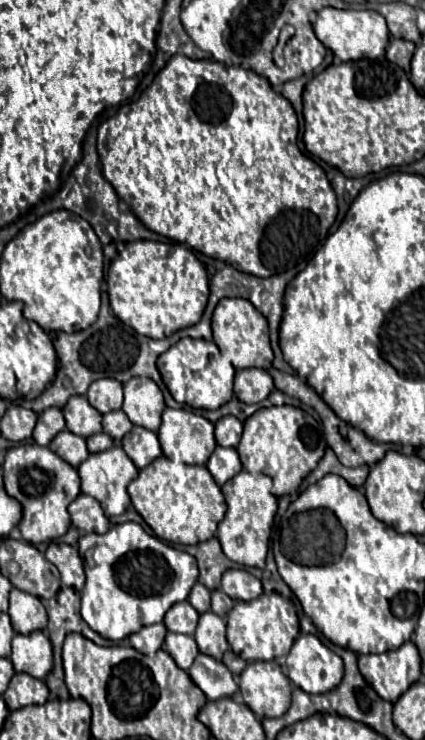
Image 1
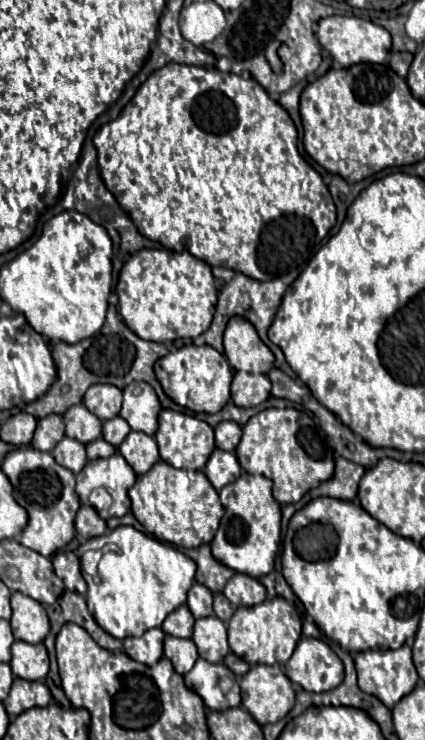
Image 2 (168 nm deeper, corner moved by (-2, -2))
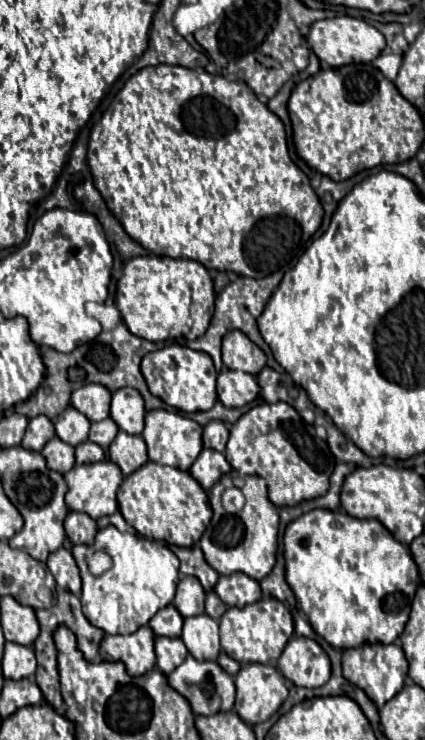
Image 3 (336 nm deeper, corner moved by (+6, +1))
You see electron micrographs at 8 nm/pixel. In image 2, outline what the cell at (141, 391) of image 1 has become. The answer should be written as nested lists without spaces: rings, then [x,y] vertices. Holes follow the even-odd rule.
[[[132,381],[124,389],[124,403],[120,417],[128,421],[132,431],[154,435],[158,429],[158,413],[160,413],[160,401],[148,383]]]

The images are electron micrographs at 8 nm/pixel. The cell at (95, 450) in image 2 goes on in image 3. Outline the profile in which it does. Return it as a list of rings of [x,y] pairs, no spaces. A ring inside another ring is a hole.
[[[82,442],[80,446],[76,446],[76,464],[84,464],[84,462],[98,462],[104,460],[104,450],[94,444],[94,442]]]

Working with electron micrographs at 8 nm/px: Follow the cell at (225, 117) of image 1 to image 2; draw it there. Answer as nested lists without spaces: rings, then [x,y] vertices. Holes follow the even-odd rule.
[[[168,63],[162,69],[154,71],[146,83],[136,91],[132,101],[122,109],[118,119],[102,126],[94,137],[97,162],[100,175],[108,191],[116,197],[120,207],[132,217],[136,229],[150,241],[158,241],[162,247],[170,251],[188,251],[196,259],[212,265],[212,267],[228,267],[232,271],[240,271],[258,281],[270,281],[286,275],[294,269],[304,269],[308,259],[322,247],[322,241],[330,233],[336,223],[336,207],[324,185],[322,177],[304,161],[298,153],[298,133],[290,119],[290,115],[282,109],[280,103],[272,101],[262,85],[254,79],[244,79],[234,73],[222,73],[216,67],[192,67],[180,63]]]

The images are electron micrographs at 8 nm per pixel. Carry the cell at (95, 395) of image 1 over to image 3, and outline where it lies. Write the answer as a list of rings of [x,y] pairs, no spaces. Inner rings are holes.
[[[84,384],[72,392],[72,406],[80,410],[90,422],[108,418],[112,392],[102,384]]]

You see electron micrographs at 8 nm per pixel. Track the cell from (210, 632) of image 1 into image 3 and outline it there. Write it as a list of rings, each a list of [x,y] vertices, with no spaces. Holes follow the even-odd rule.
[[[208,614],[184,620],[182,640],[196,660],[216,660],[220,654],[218,622],[208,618]]]

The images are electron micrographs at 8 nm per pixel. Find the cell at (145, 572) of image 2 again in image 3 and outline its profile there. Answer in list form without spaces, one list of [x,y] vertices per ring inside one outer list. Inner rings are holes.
[[[110,524],[98,530],[94,544],[90,544],[90,550],[86,544],[80,544],[72,548],[72,554],[82,576],[80,600],[84,616],[92,622],[92,626],[104,630],[106,634],[136,632],[140,626],[146,626],[160,608],[172,604],[176,596],[176,586],[180,580],[180,560],[168,546],[160,542],[142,538],[134,532],[120,532]],[[94,550],[106,550],[114,560],[112,568],[98,578],[88,572],[84,562],[84,558]]]

